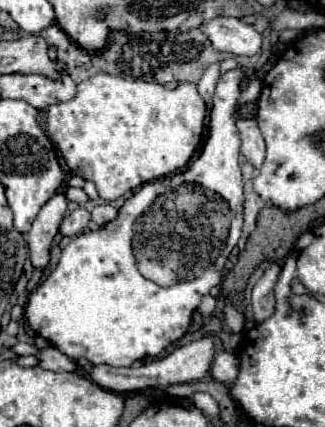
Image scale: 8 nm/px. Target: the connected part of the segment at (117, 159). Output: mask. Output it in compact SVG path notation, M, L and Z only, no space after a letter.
M97 74L77 86L77 96L73 100L55 104L47 110L47 134L61 150L67 166L73 172L77 170L83 178L93 180L99 196L109 202L123 198L127 190L135 190L145 182L181 170L202 140L205 116L207 106L199 92L195 92L195 84L183 82L175 90L167 90L161 84Z

